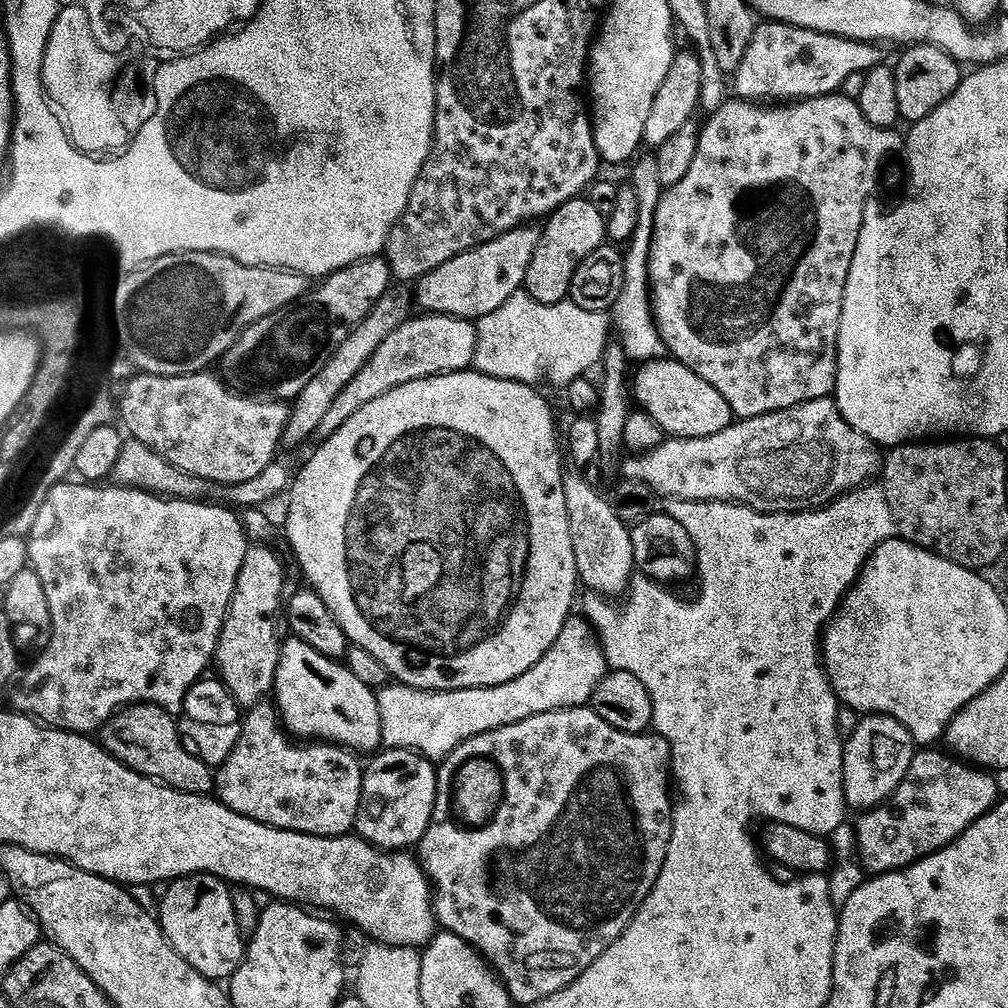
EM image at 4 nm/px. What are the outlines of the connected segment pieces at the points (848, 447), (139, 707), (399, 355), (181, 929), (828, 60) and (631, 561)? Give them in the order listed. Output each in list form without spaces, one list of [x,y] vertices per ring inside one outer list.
[[[825,398],[799,404],[790,410],[740,420],[710,438],[665,439],[653,452],[625,459],[622,476],[641,480],[654,491],[661,492],[664,498],[673,500],[722,500],[744,504],[759,512],[810,512],[827,508],[844,493],[865,487],[871,476],[879,477],[882,472],[880,452],[875,441],[844,420],[835,399]]]
[[[134,704],[120,709],[102,729],[102,747],[126,767],[179,792],[207,796],[214,788],[214,772],[186,743],[177,717],[156,704]]]
[[[431,314],[413,315],[407,322],[400,324],[378,350],[374,350],[374,358],[354,374],[350,386],[334,398],[334,406],[322,418],[319,435],[327,438],[333,436],[340,427],[362,406],[370,406],[374,398],[382,398],[390,390],[398,386],[406,386],[406,382],[418,382],[431,376],[445,376],[451,372],[467,372],[476,362],[476,324],[470,320],[459,320],[453,316],[434,316]]]
[[[198,872],[171,881],[164,892],[158,919],[170,946],[199,974],[217,982],[231,981],[246,955],[246,937],[239,932],[232,891],[227,880]]]
[[[764,22],[756,33],[742,66],[734,74],[735,95],[749,102],[799,102],[839,93],[850,74],[866,73],[881,63],[875,43],[836,37],[793,24]]]
[[[572,474],[565,475],[564,493],[579,583],[605,598],[623,597],[637,571],[632,528],[618,518],[616,504],[608,501],[590,481]]]

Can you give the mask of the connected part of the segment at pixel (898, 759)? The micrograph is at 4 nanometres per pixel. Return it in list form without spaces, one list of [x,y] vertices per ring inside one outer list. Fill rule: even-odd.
[[[868,714],[861,720],[864,721],[853,730],[852,737],[847,737],[844,746],[844,798],[849,809],[871,810],[881,807],[895,796],[898,786],[910,770],[912,760],[918,751],[918,745],[912,739],[908,728],[893,716]]]

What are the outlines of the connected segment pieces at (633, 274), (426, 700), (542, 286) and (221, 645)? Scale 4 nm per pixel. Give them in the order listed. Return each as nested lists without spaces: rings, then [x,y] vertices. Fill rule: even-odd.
[[[644,168],[640,172],[640,229],[630,241],[630,247],[626,252],[626,271],[624,273],[624,289],[620,291],[620,297],[614,309],[616,324],[620,327],[619,339],[627,349],[629,361],[647,362],[658,360],[665,355],[664,339],[656,329],[656,320],[652,317],[652,297],[648,287],[648,255],[652,249],[652,223],[656,215],[652,213],[652,204],[658,206],[656,199],[656,180],[652,176],[659,176],[658,172],[652,172],[652,168]]]
[[[573,615],[566,622],[566,626],[562,626],[562,634],[558,634],[558,642],[554,642],[554,646],[550,646],[550,650],[545,656],[539,660],[530,670],[526,670],[526,674],[522,674],[518,678],[514,678],[514,682],[502,682],[502,686],[486,686],[485,688],[467,688],[466,690],[450,690],[449,692],[420,692],[416,688],[408,688],[399,682],[389,683],[387,686],[379,689],[376,701],[380,707],[380,717],[382,718],[382,728],[384,730],[384,739],[382,741],[385,749],[405,748],[411,752],[418,752],[421,756],[433,762],[442,762],[452,751],[458,746],[465,744],[470,738],[474,738],[478,734],[486,734],[498,730],[502,726],[514,726],[514,722],[522,722],[526,718],[530,718],[534,714],[546,714],[547,712],[556,712],[559,708],[582,708],[591,701],[592,695],[596,692],[597,686],[604,681],[604,677],[608,675],[610,669],[608,659],[604,653],[604,648],[600,645],[600,638],[596,635],[596,629],[588,623],[583,615]]]
[[[577,198],[566,202],[557,212],[553,212],[551,216],[547,217],[544,226],[545,228],[542,228],[540,232],[540,241],[536,247],[534,258],[530,258],[530,270],[526,270],[523,291],[540,304],[563,304],[569,299],[572,279],[578,270],[578,266],[582,266],[582,262],[586,258],[590,258],[590,254],[594,254],[594,250],[605,247],[606,218],[600,213],[598,206],[592,204],[591,199]]]
[[[262,546],[249,547],[246,558],[243,559],[242,570],[239,571],[238,582],[235,584],[234,598],[228,611],[228,617],[224,623],[224,629],[220,635],[220,641],[216,647],[215,663],[220,664],[219,679],[234,694],[234,698],[245,709],[261,703],[264,696],[276,687],[276,671],[280,665],[280,646],[282,636],[276,633],[276,619],[281,619],[282,609],[286,604],[286,592],[284,596],[284,584],[286,576],[284,566],[277,554]]]

